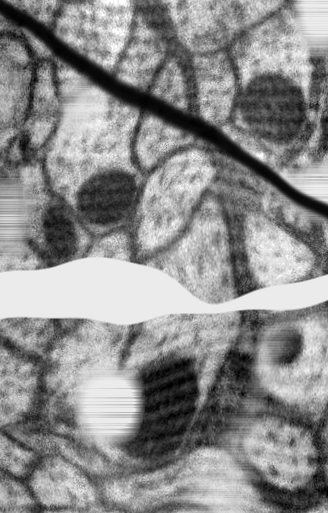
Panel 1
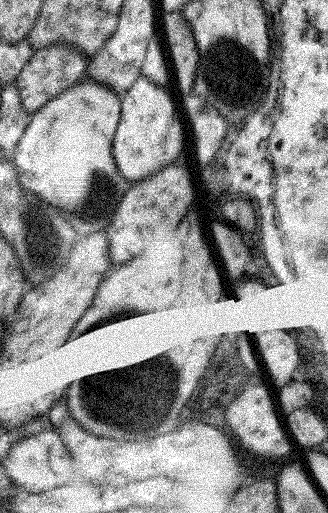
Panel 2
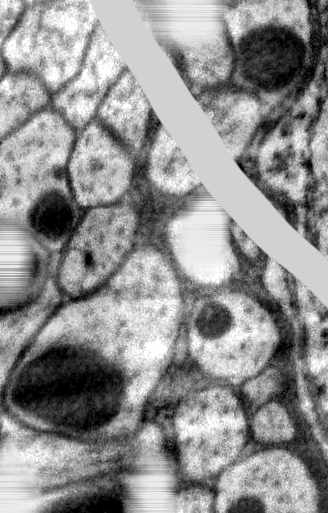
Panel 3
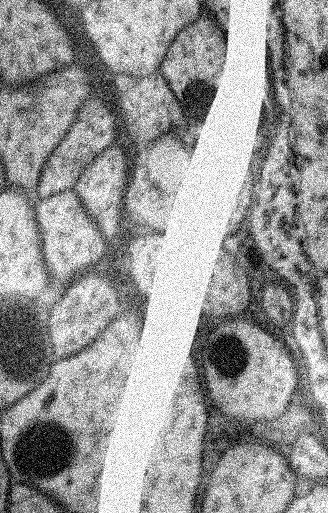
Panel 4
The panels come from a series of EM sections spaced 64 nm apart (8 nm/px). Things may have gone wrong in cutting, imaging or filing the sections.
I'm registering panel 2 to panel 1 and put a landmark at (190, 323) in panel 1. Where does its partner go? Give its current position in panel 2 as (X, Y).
(173, 281)

